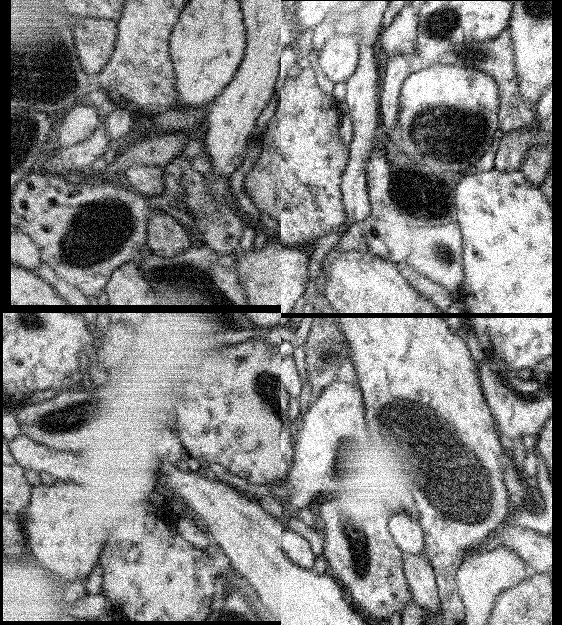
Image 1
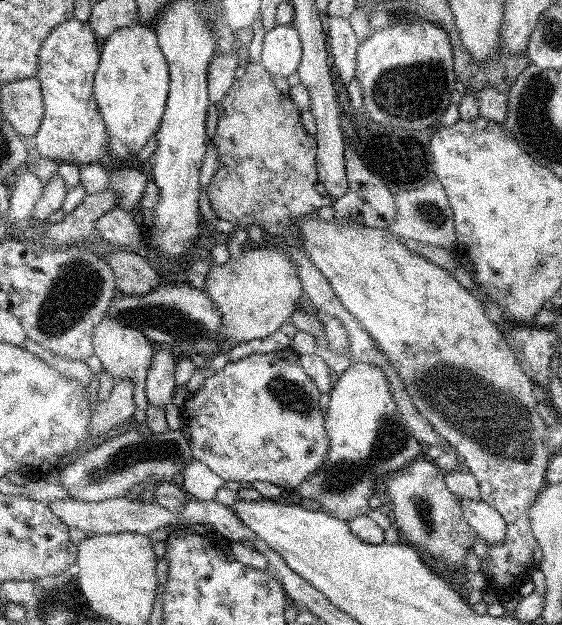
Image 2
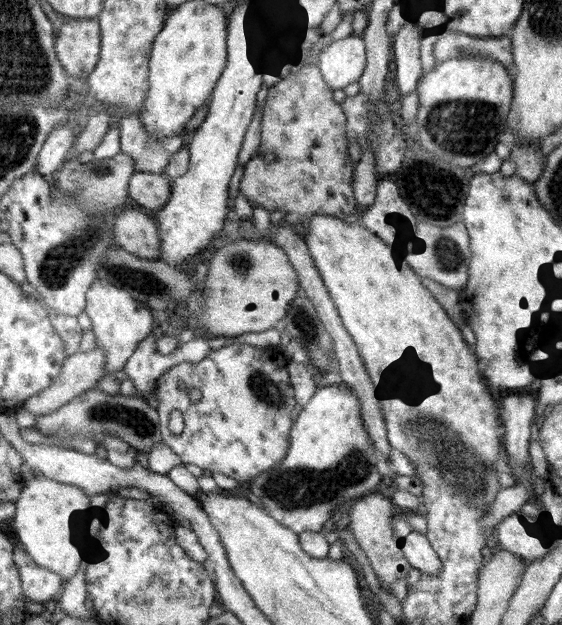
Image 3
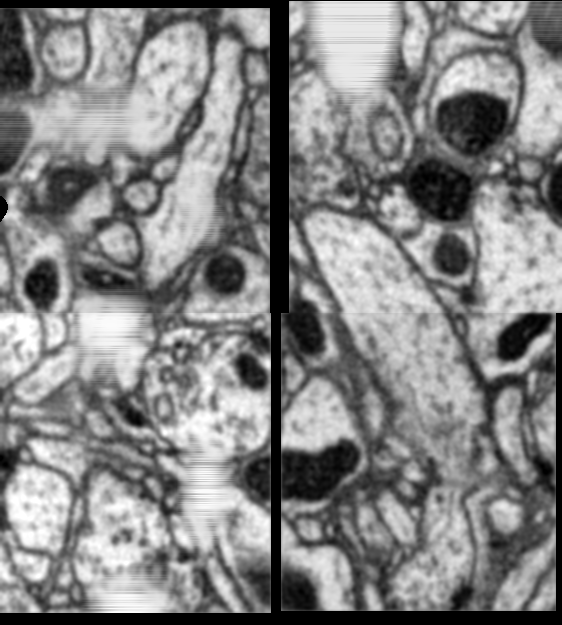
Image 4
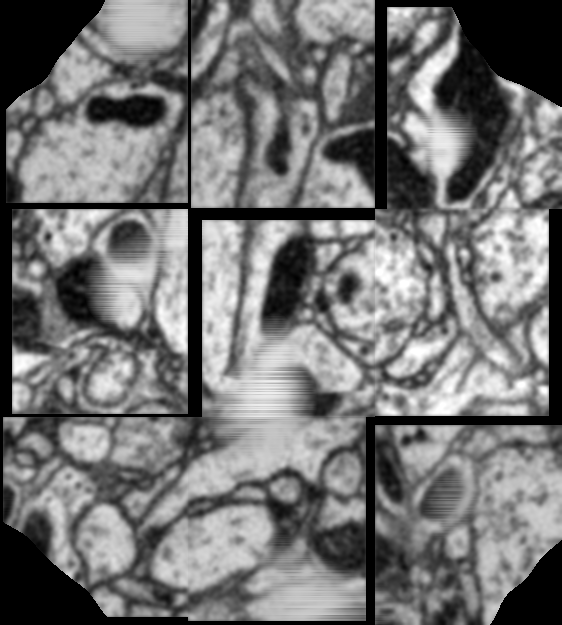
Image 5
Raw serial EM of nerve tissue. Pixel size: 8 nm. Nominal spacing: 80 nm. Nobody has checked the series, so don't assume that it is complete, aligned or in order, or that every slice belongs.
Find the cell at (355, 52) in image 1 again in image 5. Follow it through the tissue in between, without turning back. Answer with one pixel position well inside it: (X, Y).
(84, 443)

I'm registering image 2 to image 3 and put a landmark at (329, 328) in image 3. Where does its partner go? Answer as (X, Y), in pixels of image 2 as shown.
(331, 316)

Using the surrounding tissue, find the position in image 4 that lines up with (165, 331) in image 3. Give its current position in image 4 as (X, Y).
(154, 318)

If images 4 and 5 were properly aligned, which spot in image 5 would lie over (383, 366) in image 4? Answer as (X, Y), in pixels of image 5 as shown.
(242, 187)

